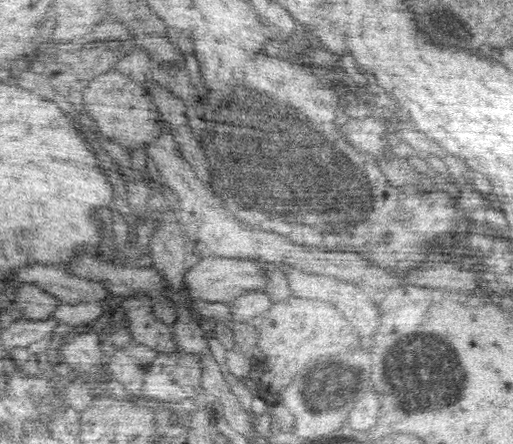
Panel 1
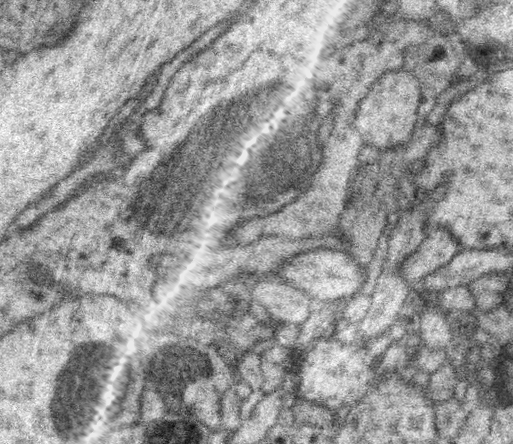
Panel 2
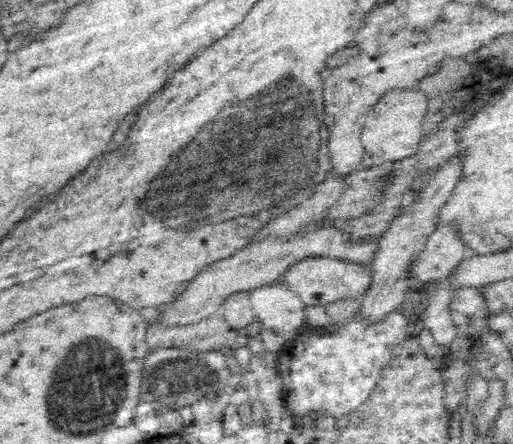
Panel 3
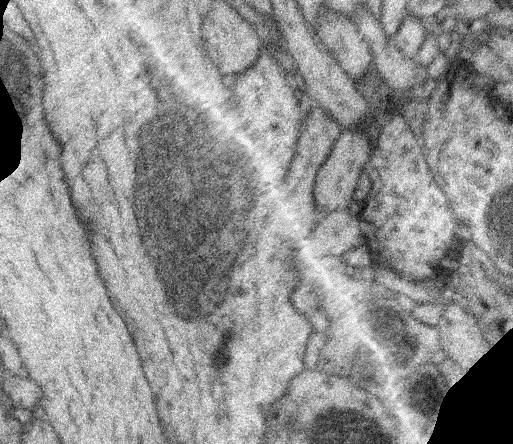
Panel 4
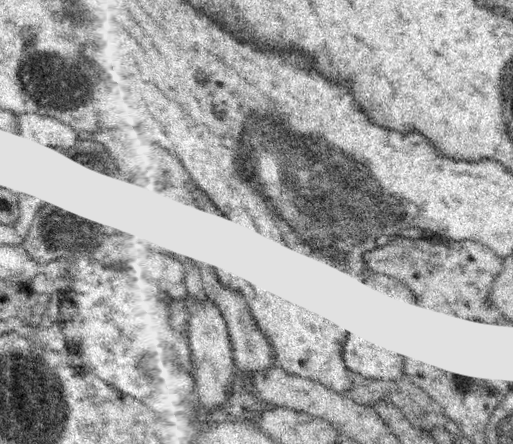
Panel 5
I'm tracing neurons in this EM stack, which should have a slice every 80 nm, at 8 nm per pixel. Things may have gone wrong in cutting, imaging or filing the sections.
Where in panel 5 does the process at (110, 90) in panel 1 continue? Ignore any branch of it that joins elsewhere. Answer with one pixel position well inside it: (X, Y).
(371, 352)

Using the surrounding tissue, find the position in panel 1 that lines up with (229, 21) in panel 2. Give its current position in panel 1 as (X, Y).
(277, 19)

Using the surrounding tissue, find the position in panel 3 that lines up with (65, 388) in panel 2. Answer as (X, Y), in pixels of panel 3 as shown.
(59, 378)

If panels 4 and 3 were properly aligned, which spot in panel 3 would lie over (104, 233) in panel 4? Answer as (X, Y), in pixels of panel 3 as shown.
(193, 95)

